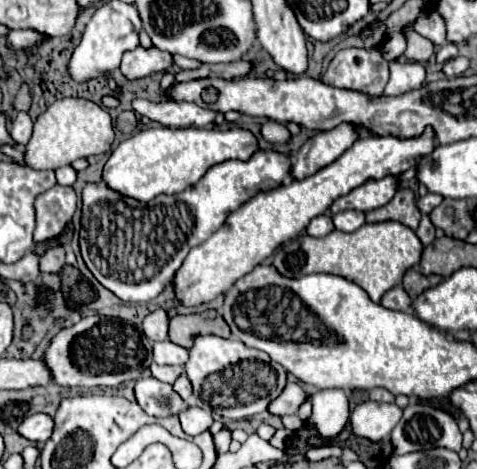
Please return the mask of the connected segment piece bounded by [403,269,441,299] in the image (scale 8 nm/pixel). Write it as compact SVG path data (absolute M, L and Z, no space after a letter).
M409 269L405 273L405 279L403 279L403 289L411 295L411 299L415 299L417 295L421 295L425 289L429 287L435 287L437 283L441 281L439 275L421 275L417 269Z

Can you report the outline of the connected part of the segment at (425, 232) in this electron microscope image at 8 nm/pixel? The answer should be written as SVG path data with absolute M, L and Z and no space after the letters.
M423 215L423 219L421 219L415 233L417 233L417 237L421 239L423 245L429 245L435 239L435 227L433 227L433 223L431 223L431 219L427 215Z

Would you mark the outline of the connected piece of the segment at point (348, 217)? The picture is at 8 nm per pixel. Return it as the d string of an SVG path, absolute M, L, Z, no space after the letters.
M341 211L333 215L333 223L335 223L335 229L351 233L365 223L365 213L363 211Z

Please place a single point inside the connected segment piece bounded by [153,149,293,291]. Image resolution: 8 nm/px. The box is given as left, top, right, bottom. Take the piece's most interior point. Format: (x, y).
(226, 186)

